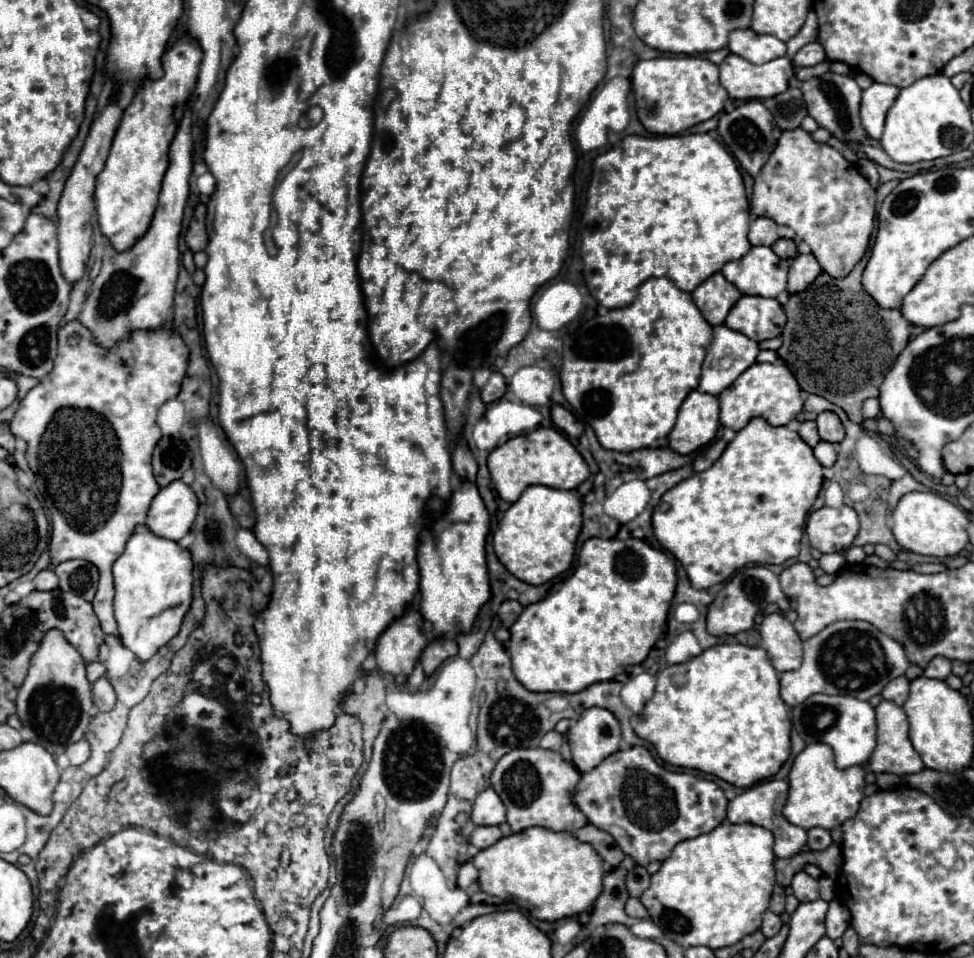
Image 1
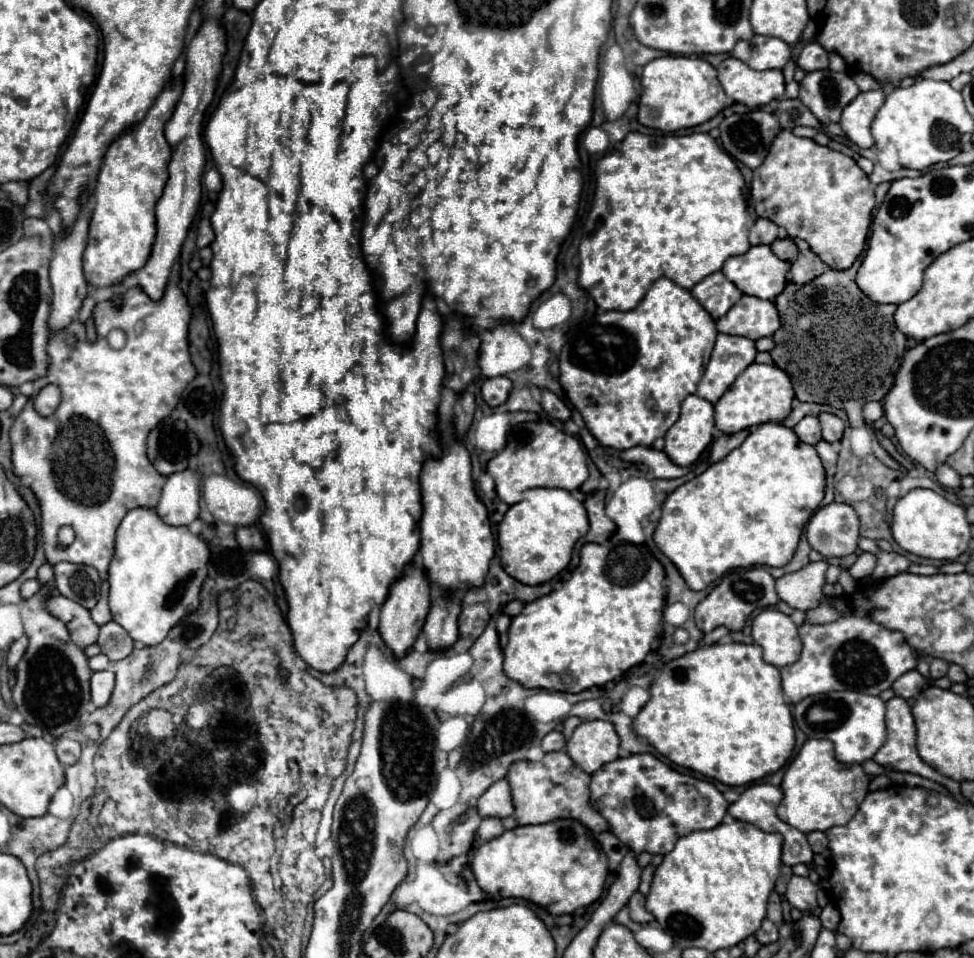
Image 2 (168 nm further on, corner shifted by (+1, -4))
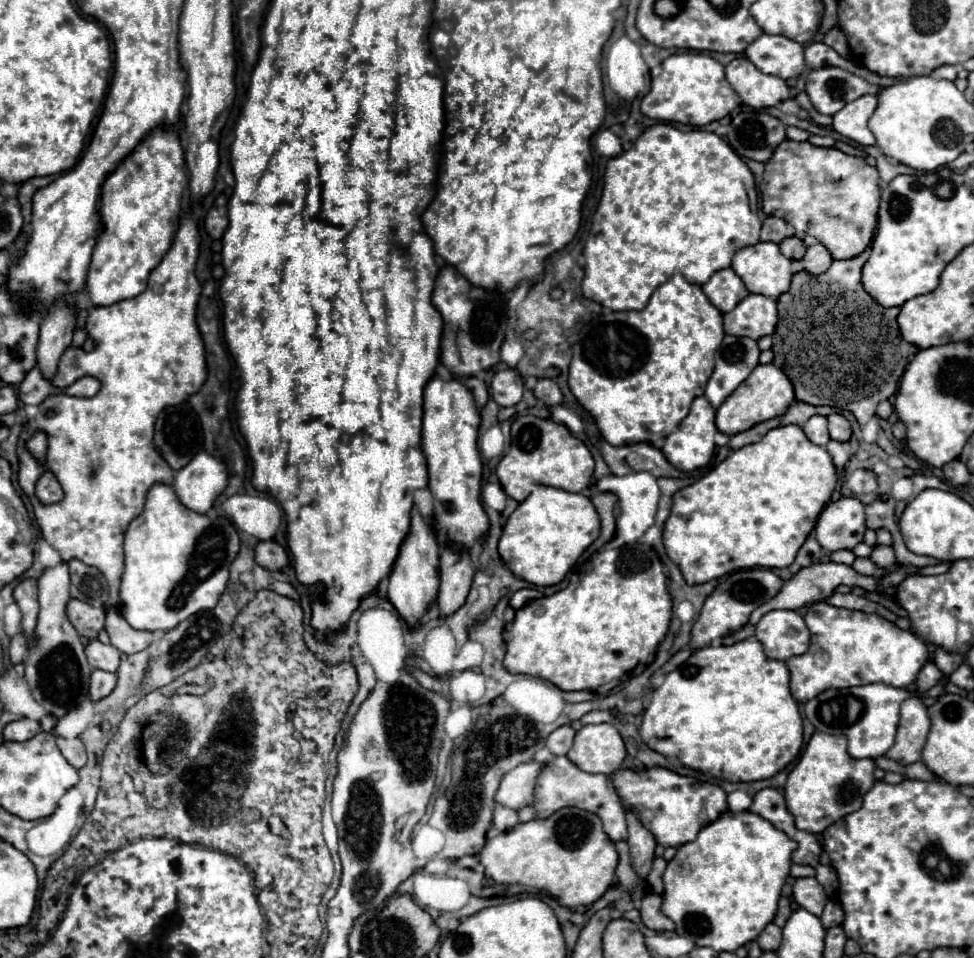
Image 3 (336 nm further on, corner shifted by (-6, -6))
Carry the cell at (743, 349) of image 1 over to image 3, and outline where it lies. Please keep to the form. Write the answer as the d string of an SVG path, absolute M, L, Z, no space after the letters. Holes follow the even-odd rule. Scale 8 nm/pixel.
M724 336L720 350L716 352L714 374L710 376L704 396L718 408L758 366L760 348L752 338Z

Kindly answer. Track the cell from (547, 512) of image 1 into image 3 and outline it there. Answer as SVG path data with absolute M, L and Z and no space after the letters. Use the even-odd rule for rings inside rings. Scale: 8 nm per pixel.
M536 484L532 494L508 518L498 542L498 554L522 580L534 586L552 586L568 574L580 554L598 538L598 532L600 520L590 498Z

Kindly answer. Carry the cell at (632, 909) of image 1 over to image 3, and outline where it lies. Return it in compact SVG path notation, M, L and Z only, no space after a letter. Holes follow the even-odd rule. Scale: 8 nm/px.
M648 894L640 906L640 914L642 914L642 922L656 932L674 932L674 924L672 920L668 920L662 914L662 896L658 894Z

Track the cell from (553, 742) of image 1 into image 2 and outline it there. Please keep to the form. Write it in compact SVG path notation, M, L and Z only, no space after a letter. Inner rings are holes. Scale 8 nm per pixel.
M549 732L543 740L541 740L541 748L543 752L555 752L555 750L563 750L565 748L565 738L561 732Z

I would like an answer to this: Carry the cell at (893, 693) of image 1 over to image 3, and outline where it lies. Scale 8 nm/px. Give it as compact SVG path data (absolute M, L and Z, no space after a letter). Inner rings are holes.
M928 662L928 664L920 670L920 674L918 674L918 680L916 680L918 690L924 692L924 690L936 686L936 684L942 680L942 676L944 676L944 674L936 668L936 664L934 664L934 662Z

